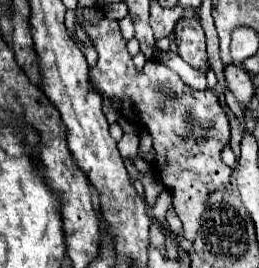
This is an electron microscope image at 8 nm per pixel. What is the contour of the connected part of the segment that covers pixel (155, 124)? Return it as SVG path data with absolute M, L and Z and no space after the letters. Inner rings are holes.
M101 17L97 21L81 23L81 29L89 35L99 53L97 65L89 69L93 89L107 99L119 99L119 113L123 117L137 123L139 115L139 121L153 137L157 177L171 189L173 207L183 221L185 239L193 243L203 225L207 197L227 185L231 177L231 169L221 161L221 151L229 145L231 125L217 95L189 87L163 63L145 63L143 71L137 71L115 19Z

